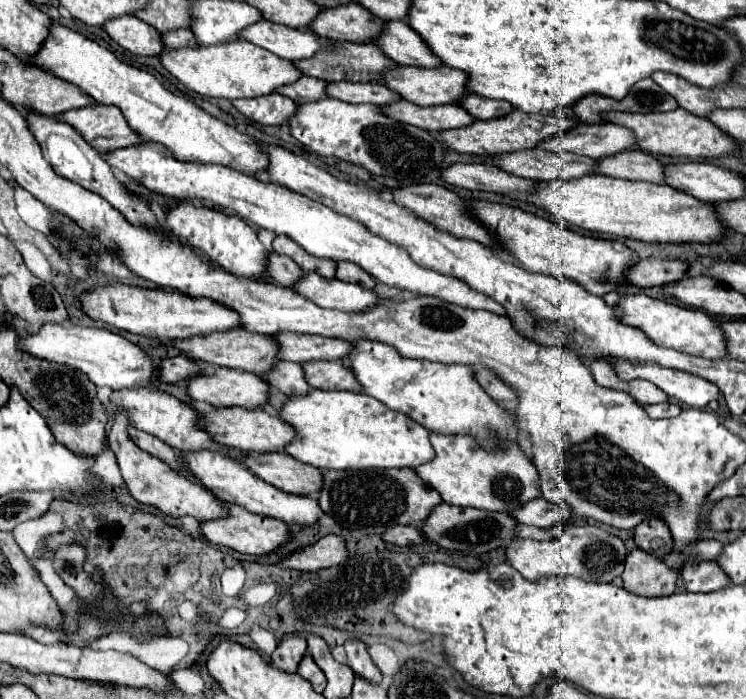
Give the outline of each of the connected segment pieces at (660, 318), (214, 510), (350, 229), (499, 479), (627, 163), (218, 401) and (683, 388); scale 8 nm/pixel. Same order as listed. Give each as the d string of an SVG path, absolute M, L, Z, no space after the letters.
M627 294L619 300L619 304L615 306L615 312L617 312L617 316L621 316L621 322L641 328L659 346L675 348L679 352L701 356L701 358L711 358L711 360L729 356L727 336L725 336L719 320L709 316L703 310L683 308L683 306L671 304L665 300L651 298L647 294L633 294L633 296Z
M117 410L113 416L115 416L115 420L109 430L109 448L115 452L119 468L121 468L121 476L135 500L139 500L143 504L153 504L159 510L163 510L165 514L175 516L175 518L181 518L185 514L191 514L197 520L211 520L211 518L225 516L217 498L209 490L205 490L201 484L183 480L183 476L175 474L167 464L163 464L163 460L159 460L159 458L151 456L149 452L143 452L139 446L135 446L135 442L127 434L127 428L129 428L127 410Z
M143 142L129 148L109 150L105 158L109 166L125 172L129 178L137 180L139 184L143 184L155 194L177 198L177 200L201 200L201 204L205 206L223 208L225 212L237 212L249 224L271 230L275 234L287 234L313 256L331 258L335 262L349 260L361 266L365 272L369 272L375 280L381 280L389 286L397 286L409 292L419 292L425 296L437 296L445 302L455 302L465 308L483 308L483 310L505 314L505 308L501 304L471 290L467 284L415 264L405 248L383 240L381 236L369 232L363 224L347 216L341 216L331 208L303 194L287 190L279 184L255 180L253 176L225 168L221 164L199 164L199 162L177 160L171 154L171 150L155 142Z
M431 434L431 444L435 448L435 458L415 468L415 472L429 488L435 488L447 504L513 512L529 500L541 496L539 472L515 442L511 442L507 450L493 452L487 448L477 448L477 442L471 440L471 436Z
M627 150L623 154L603 158L603 160L599 160L597 172L607 174L611 178L665 184L665 164L643 150Z
M205 364L205 370L191 378L187 382L187 392L193 400L201 400L201 402L209 402L213 406L221 406L221 408L231 408L231 406L239 406L239 408L247 408L247 410L255 410L263 404L269 402L269 382L263 382L261 376L245 372L245 370L233 370L233 368L223 368L223 366L213 366L213 364Z
M607 358L607 360L617 368L617 374L621 378L651 380L671 398L677 398L679 402L683 402L691 408L705 408L711 400L719 398L719 388L701 376L663 368L659 364L635 364L635 362L615 360L615 358Z

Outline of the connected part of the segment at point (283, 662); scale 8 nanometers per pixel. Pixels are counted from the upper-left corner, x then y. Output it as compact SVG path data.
M295 632L295 634L285 634L283 640L277 644L275 652L271 654L271 664L277 666L279 670L285 672L295 672L299 660L305 656L307 642L305 636Z

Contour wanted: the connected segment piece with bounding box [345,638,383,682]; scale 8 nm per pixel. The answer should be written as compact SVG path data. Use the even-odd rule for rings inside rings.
M359 638L347 640L345 642L345 652L347 652L347 666L355 674L359 674L359 676L363 676L363 678L367 678L371 682L381 682L383 674L373 664L373 660L371 660L371 656L367 652L367 644L363 640L359 640Z

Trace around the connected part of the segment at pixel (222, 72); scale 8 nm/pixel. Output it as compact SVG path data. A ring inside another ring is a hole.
M233 40L227 44L199 46L187 50L185 48L169 50L169 52L165 50L161 54L161 64L189 90L203 96L227 98L227 100L267 96L273 94L277 88L289 86L305 76L291 60L279 58L273 52L267 52L245 40Z

